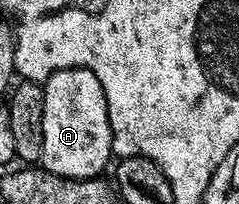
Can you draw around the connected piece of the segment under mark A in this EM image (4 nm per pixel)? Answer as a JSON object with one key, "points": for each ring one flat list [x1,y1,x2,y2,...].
{"points":[[71,67,56,71,45,79,44,112,42,113,42,153,39,166,63,179,94,179,105,174,104,170,113,162,112,130,110,113,106,105,106,93,102,93,102,81,85,67]]}

